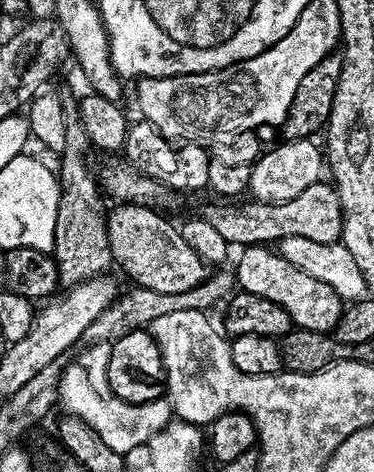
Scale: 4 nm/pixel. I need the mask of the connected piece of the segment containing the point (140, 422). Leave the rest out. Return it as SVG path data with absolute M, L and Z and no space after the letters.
M99 342L88 345L76 362L68 361L59 380L57 397L63 401L68 415L81 418L118 454L128 454L138 444L145 443L149 436L155 435L161 428L168 425L173 418L169 401L165 398L145 404L133 405L123 401L109 388L108 368L111 355L111 342Z

